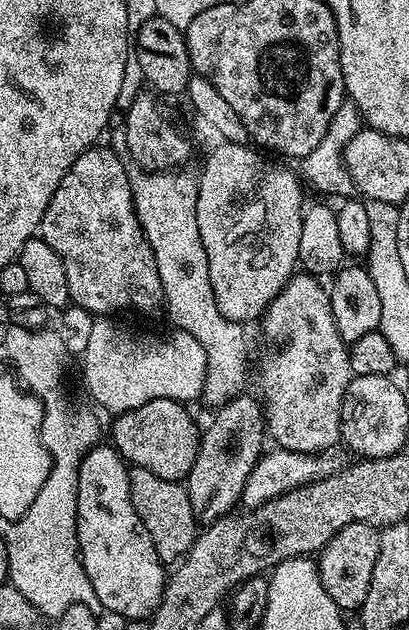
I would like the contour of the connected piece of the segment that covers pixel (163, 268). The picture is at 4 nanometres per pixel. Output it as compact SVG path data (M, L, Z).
M188 168L175 170L157 170L155 172L136 172L131 175L132 199L142 232L154 252L158 264L158 280L162 280L164 310L172 317L171 325L178 330L190 332L198 344L206 350L206 380L202 402L211 408L227 404L231 398L239 395L245 388L244 381L248 374L248 338L244 335L245 327L239 322L232 322L218 308L214 300L214 290L210 288L210 272L206 260L206 248L202 248L202 236L198 232L198 182Z

